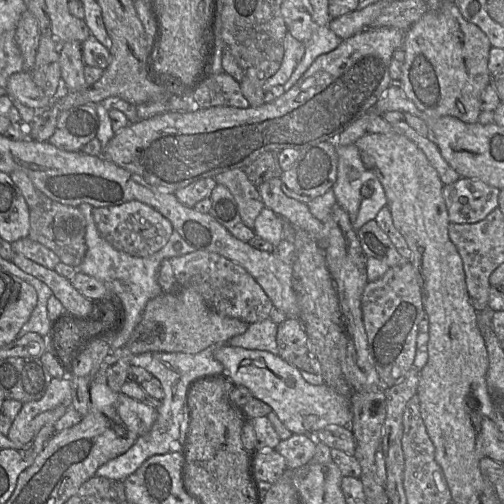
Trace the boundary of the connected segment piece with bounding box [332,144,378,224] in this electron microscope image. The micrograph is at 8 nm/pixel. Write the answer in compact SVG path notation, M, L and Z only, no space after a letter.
M336 145L338 155L337 178L332 190L337 204L347 212L352 224L356 221L363 197L361 187L372 177L378 179L373 169L367 169L354 145Z

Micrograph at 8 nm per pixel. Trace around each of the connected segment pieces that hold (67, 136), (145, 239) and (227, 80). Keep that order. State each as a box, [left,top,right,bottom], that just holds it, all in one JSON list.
[[48,104,98,151],[93,200,174,257],[190,72,250,109]]

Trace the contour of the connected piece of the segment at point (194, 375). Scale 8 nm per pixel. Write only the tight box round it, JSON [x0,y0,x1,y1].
[96,345,223,481]

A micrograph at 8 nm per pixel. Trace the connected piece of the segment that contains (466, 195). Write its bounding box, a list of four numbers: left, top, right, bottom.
[442,177,500,223]

